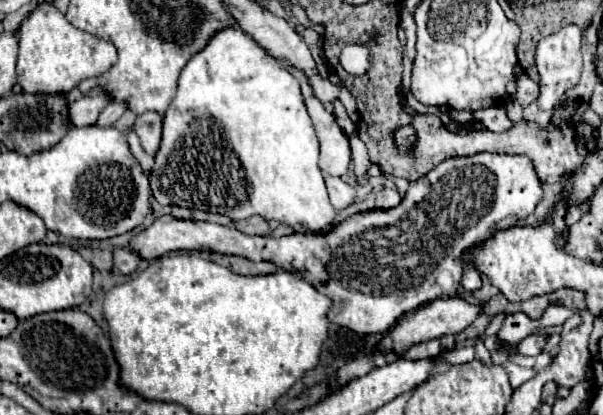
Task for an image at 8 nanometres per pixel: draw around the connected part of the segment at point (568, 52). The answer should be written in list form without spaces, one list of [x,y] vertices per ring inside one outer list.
[[[567,24],[559,32],[545,36],[539,42],[537,52],[535,52],[535,62],[541,74],[541,82],[539,82],[541,94],[537,98],[537,104],[541,110],[553,110],[553,106],[561,100],[561,96],[579,82],[581,66],[583,66],[581,46],[583,46],[583,30],[577,24]]]

